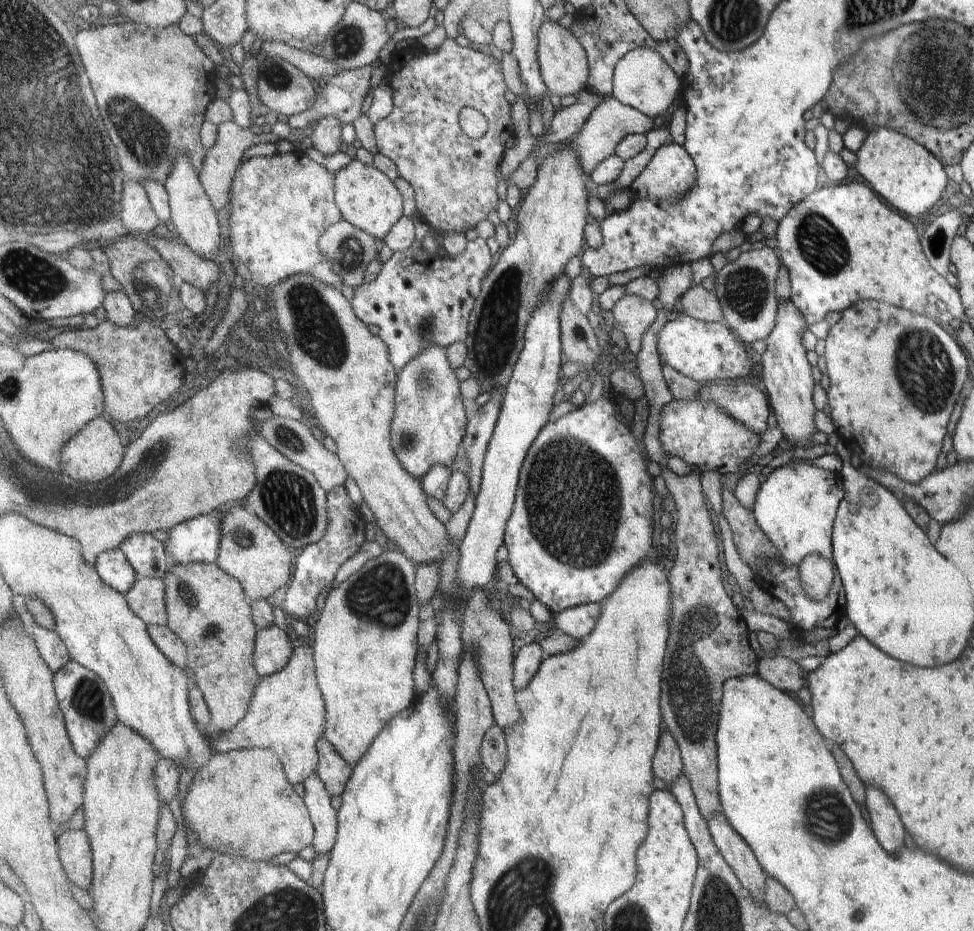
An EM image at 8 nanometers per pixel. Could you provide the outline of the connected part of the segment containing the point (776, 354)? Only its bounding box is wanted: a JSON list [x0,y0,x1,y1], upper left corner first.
[758,300,817,448]

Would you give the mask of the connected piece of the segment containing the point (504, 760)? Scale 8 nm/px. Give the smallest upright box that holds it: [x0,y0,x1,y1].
[480,724,508,777]

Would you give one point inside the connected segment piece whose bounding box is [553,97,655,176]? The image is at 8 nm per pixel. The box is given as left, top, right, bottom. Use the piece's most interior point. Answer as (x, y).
(612, 121)

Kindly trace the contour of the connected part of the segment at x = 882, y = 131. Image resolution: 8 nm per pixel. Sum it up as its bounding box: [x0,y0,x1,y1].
[855,127,947,217]

